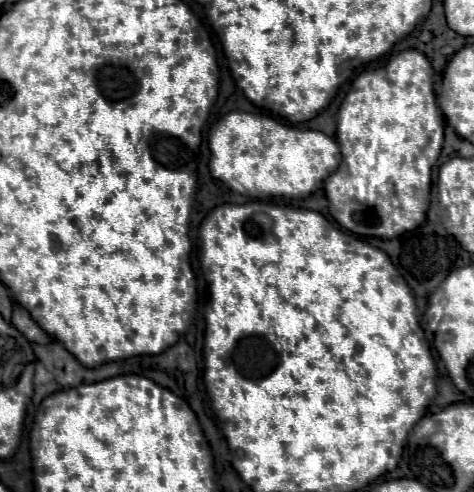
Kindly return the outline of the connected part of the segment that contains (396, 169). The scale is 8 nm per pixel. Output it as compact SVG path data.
M408 49L394 55L384 67L357 75L338 109L336 141L342 161L324 184L330 215L344 229L362 237L394 239L420 227L428 211L432 167L444 143L444 119L436 103L433 68L424 53Z

